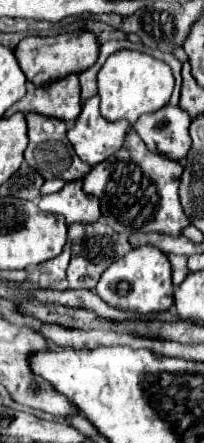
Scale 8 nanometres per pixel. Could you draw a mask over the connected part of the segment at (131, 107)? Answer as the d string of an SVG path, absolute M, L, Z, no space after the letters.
M120 50L114 52L98 74L98 96L100 112L106 120L128 120L134 124L142 114L156 112L168 104L174 88L174 76L168 64L142 52Z

